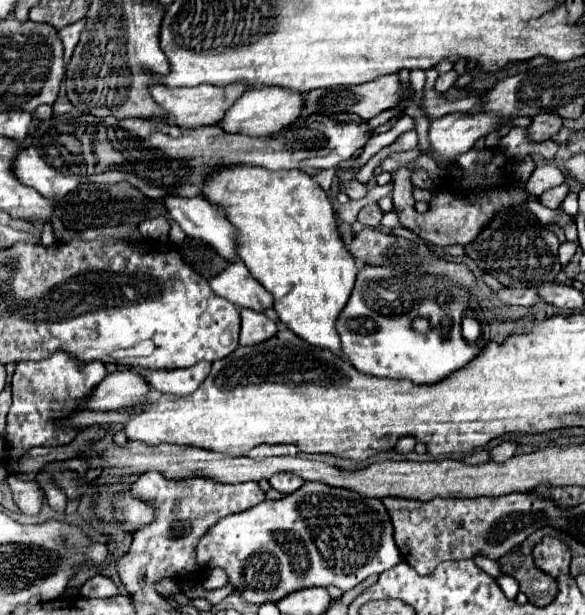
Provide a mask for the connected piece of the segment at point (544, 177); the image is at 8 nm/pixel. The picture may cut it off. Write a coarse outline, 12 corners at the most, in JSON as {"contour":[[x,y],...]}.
{"contour":[[537,167],[526,183],[537,197],[565,182],[557,167]]}

